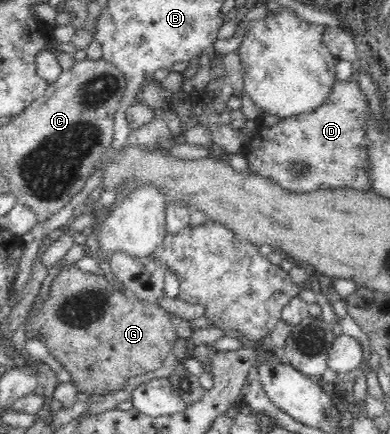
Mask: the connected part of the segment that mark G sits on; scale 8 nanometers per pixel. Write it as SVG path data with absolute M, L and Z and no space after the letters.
M74 263L70 264L59 271L49 287L49 293L37 307L37 313L25 323L26 334L35 335L46 343L50 355L71 373L71 383L78 391L106 395L123 389L130 377L159 369L179 339L171 321L172 313L157 303L127 296L119 286L106 280L106 276L81 271Z

